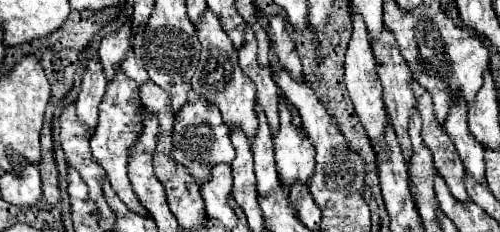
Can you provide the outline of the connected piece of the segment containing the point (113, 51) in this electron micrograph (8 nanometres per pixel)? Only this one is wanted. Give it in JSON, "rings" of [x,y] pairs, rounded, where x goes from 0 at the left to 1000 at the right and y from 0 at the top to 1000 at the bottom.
{"rings":[[[248,99],[232,142],[212,151],[200,177],[200,263],[208,280],[208,315],[216,341],[228,332],[228,289],[240,280],[248,263],[248,228],[260,211],[260,159],[264,159],[264,125],[256,99]]]}

